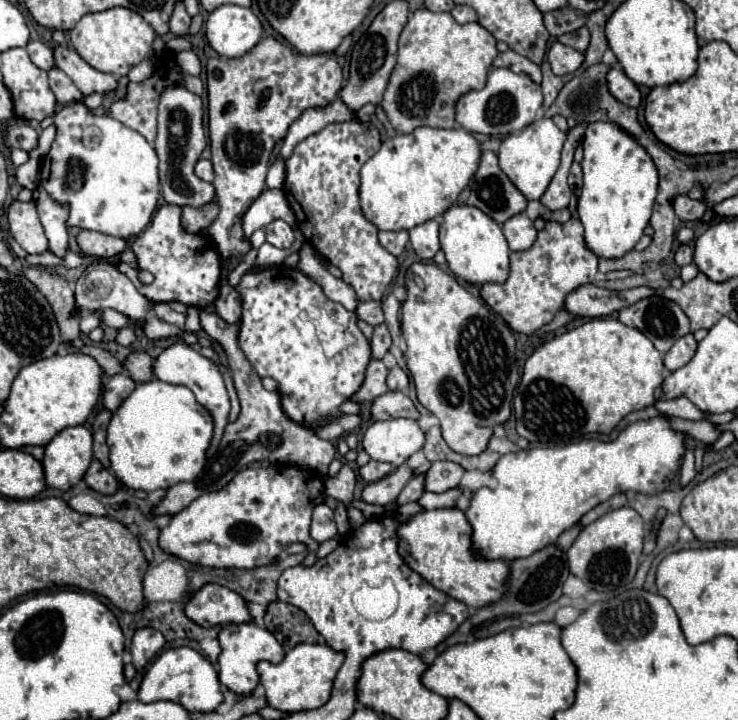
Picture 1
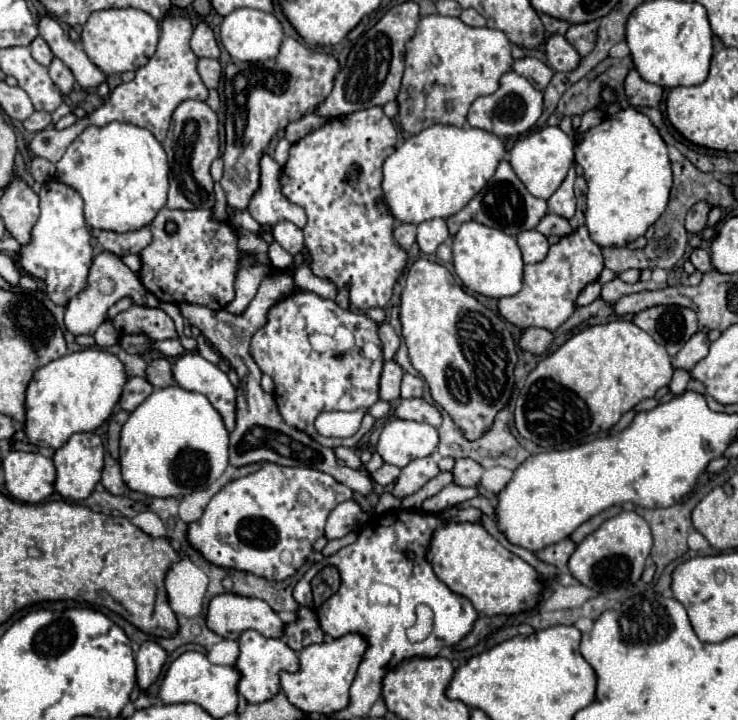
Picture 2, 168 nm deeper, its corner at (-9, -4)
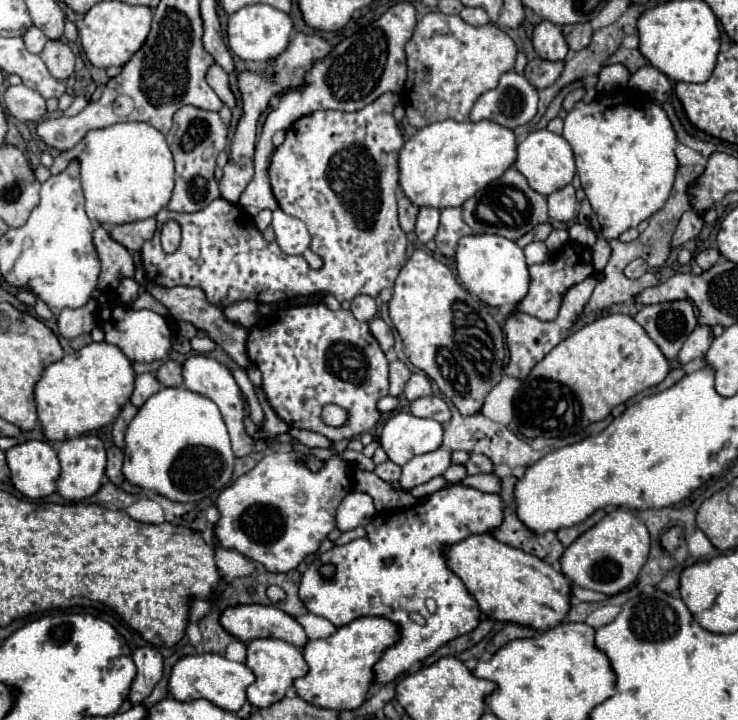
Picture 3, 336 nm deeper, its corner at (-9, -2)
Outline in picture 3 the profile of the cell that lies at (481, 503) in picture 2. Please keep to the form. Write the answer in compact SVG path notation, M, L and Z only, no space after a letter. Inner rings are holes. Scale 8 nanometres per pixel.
M459 484L441 488L439 492L431 494L429 500L417 502L415 506L419 506L419 508L411 506L407 510L379 512L367 524L367 536L365 538L351 540L345 546L333 546L329 552L317 556L317 560L303 574L301 586L299 586L299 596L305 604L305 608L311 614L329 620L337 628L341 628L341 626L345 626L345 624L361 618L361 616L387 618L399 628L399 640L393 646L389 646L383 652L383 656L379 658L379 662L373 666L373 682L379 682L379 684L393 682L395 678L399 678L401 674L409 672L419 662L423 662L427 656L431 656L439 646L447 644L449 640L453 640L461 634L469 634L479 624L481 610L479 610L475 598L463 586L463 582L447 568L445 558L441 554L441 544L443 546L455 544L455 542L465 540L471 534L485 534L491 528L501 524L501 514L503 514L503 502L501 502L499 494L483 494L479 490L465 488L465 486L459 486ZM325 562L331 562L337 568L333 582L323 582L319 572L317 572L319 566L325 564ZM427 598L433 598L437 602L437 610L433 614L425 606ZM411 612L423 614L427 624L417 626L409 616Z

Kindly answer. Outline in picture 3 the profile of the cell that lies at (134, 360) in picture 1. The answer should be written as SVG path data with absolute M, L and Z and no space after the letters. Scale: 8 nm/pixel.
M167 360L159 366L155 378L163 384L163 386L181 386L183 378L181 378L181 364Z

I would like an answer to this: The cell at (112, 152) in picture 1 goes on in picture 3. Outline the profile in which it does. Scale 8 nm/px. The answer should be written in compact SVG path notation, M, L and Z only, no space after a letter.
M121 122L87 132L75 148L65 150L55 158L51 174L63 172L73 158L81 162L81 186L85 192L87 216L99 224L115 226L153 218L161 208L167 206L171 198L171 150L165 142L165 136L145 122Z

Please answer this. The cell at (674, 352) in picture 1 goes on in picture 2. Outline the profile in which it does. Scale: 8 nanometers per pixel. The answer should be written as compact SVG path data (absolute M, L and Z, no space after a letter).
M697 332L689 338L689 342L673 358L673 368L691 370L699 360L707 356L707 352L709 352L709 338L705 332Z

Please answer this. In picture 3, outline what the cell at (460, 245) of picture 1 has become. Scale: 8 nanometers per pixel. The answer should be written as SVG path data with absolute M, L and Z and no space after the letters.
M499 234L463 236L455 254L457 274L463 286L489 306L513 306L525 298L529 288L529 272L523 250Z

